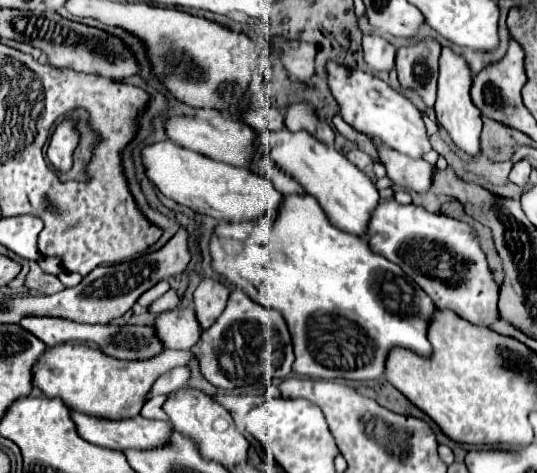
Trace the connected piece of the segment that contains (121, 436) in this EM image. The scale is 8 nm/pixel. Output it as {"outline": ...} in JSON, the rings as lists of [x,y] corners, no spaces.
{"outline":[[[75,410],[71,412],[71,420],[77,424],[77,432],[83,440],[103,446],[103,448],[111,448],[111,450],[127,450],[127,448],[137,448],[137,450],[147,450],[147,448],[157,448],[169,442],[169,434],[171,432],[171,424],[169,422],[161,422],[161,420],[147,420],[143,416],[133,416],[129,420],[95,420],[95,416],[87,416]]]}

